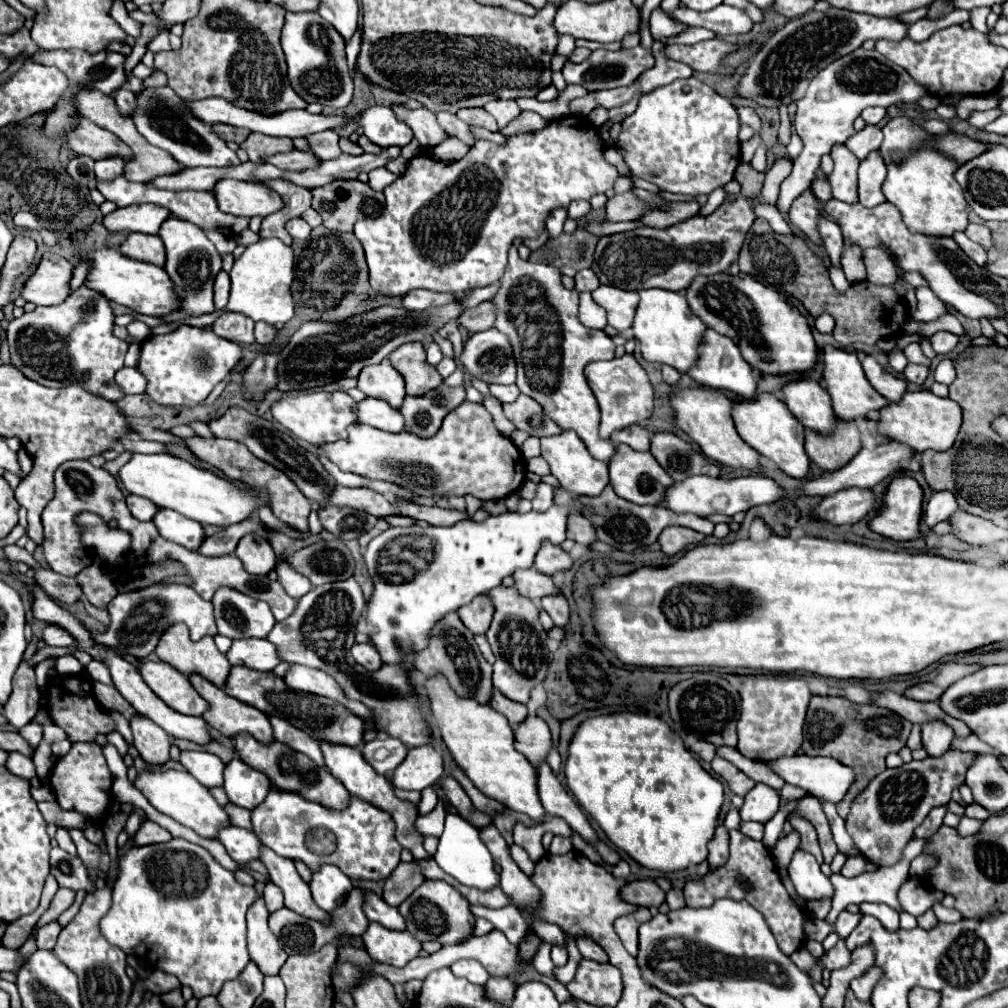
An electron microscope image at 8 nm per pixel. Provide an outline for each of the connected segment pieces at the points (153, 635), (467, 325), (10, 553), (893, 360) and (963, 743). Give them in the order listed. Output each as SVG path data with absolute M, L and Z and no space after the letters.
M176 583L164 585L164 587L150 585L140 591L118 593L110 601L108 613L110 613L112 623L102 635L98 635L98 641L112 649L118 647L120 651L126 651L128 655L132 655L136 659L148 657L154 651L154 647L158 645L162 631L178 621L188 625L192 641L200 641L206 635L210 635L210 637L218 635L214 613L212 613L212 603L202 601L202 597L188 585L176 585Z
M484 301L480 303L478 307L472 307L472 309L466 309L458 323L468 331L468 333L478 333L478 331L486 331L494 325L494 319L496 319L496 311L494 311L494 305L492 301Z
M8 545L8 547L4 547L4 553L6 553L6 557L10 559L10 561L24 561L28 567L32 567L32 569L38 569L40 565L34 561L34 557L26 551L26 549L22 549L22 547L18 547L18 545Z
M894 351L894 353L890 353L890 367L896 371L896 373L902 373L904 369L906 369L906 365L908 365L908 361L906 361L906 357L904 357L904 353L902 351Z
M968 735L968 737L954 737L950 749L956 749L956 751L976 751L976 753L996 753L994 749L990 749L988 745L984 745L984 741L980 741L976 735Z

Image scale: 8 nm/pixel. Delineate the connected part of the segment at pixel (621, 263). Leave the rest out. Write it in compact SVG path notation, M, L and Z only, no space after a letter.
M778 159L766 173L766 181L762 187L762 195L758 199L744 199L738 197L736 201L724 201L712 215L708 217L690 217L684 219L668 229L652 229L642 227L628 233L616 233L608 237L600 237L592 271L604 285L612 285L618 289L670 289L670 291L684 291L690 281L698 275L714 275L724 273L736 259L742 247L742 241L754 223L756 215L752 205L766 203L772 205L778 199L780 183L790 175L792 161Z

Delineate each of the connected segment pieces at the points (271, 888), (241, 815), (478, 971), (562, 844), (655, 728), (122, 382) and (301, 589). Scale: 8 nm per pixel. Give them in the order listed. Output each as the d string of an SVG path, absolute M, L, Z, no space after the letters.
M268 883L264 887L264 901L266 901L266 907L270 911L278 911L284 905L284 895L282 895L280 887L274 885L274 883Z
M226 805L224 809L226 809L226 813L230 815L232 825L242 827L242 829L252 829L252 823L250 823L252 811L250 811L250 809L244 809L244 807L238 807L238 805Z
M456 961L450 965L450 969L456 973L456 977L466 977L476 985L484 985L490 979L490 973L478 961Z
M556 835L554 839L552 839L552 845L550 845L550 855L558 855L558 853L568 853L572 849L572 841L568 839L568 837L560 837L560 835Z
M614 713L586 719L570 743L566 783L582 809L598 821L606 837L642 867L672 873L706 861L708 841L724 803L724 787L700 767L666 721L644 713Z
M124 367L116 373L114 377L116 385L120 385L120 389L126 395L136 395L136 393L144 393L146 391L146 379L140 375L140 371L136 367Z
M288 563L278 565L278 567L276 567L276 573L278 573L278 581L280 581L280 585L284 587L284 591L286 591L290 597L294 597L294 599L304 597L304 595L312 589L310 581L308 581L304 575L296 573Z

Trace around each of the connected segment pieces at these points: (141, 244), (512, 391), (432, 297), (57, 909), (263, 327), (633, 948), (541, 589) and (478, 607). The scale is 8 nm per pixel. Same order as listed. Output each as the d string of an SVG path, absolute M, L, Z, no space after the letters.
M130 233L126 237L126 241L120 245L120 253L130 257L130 259L152 263L152 265L158 265L158 267L164 267L164 261L166 261L164 243L158 235Z
M490 385L490 391L502 403L512 403L520 395L520 389L516 385Z
M412 289L412 293L406 293L402 297L402 305L410 311L422 311L432 305L446 305L452 303L454 297L450 293L436 293L428 289Z
M58 889L58 893L54 895L54 899L52 899L52 903L50 903L50 907L48 907L48 911L40 917L38 925L42 925L42 923L50 923L50 921L56 921L58 915L60 915L62 911L66 911L66 909L72 905L74 895L76 895L76 893L72 893L70 889Z
M256 323L254 337L256 337L258 345L270 345L276 337L276 329L272 325L266 325L266 323Z
M642 907L636 913L630 913L630 915L624 915L624 917L616 919L616 923L614 923L614 929L616 929L618 937L622 939L626 951L634 957L638 953L638 927L644 921L650 921L650 919L652 919L650 911L646 907Z
M518 569L514 573L516 579L516 589L528 597L528 599L542 599L546 595L560 595L560 587L554 585L554 579L540 573L538 569Z
M478 595L474 601L458 609L458 615L462 623L474 633L474 635L484 635L490 627L494 607L486 595Z

